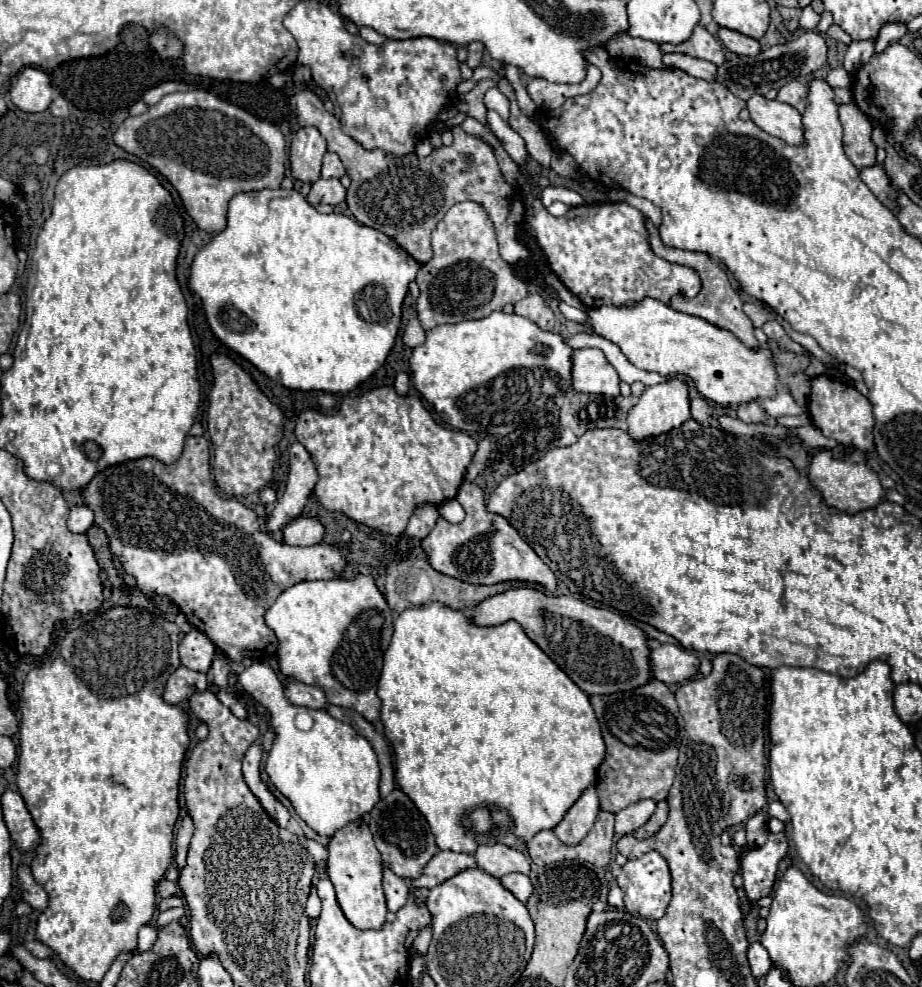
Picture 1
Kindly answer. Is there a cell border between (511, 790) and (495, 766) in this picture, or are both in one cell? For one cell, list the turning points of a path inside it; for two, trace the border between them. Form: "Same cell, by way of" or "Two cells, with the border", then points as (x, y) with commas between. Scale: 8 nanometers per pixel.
Same cell, by way of (509, 774)

